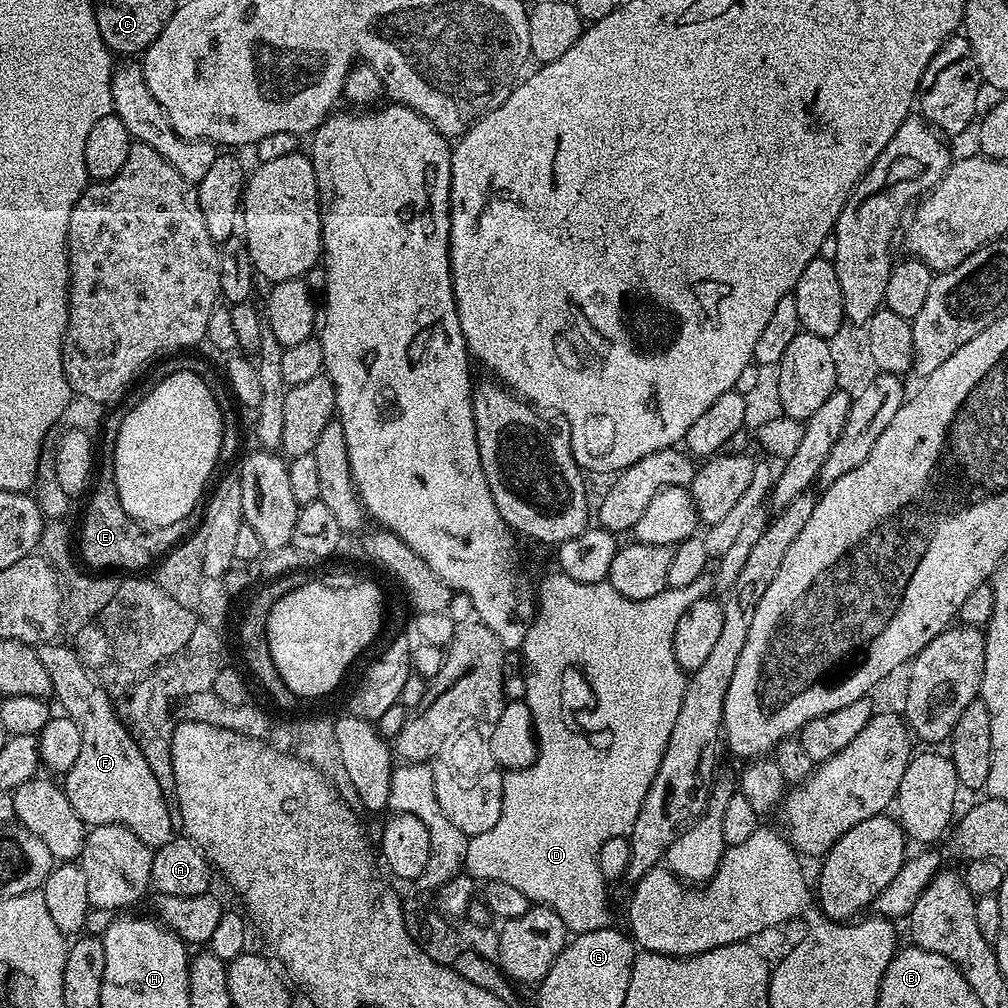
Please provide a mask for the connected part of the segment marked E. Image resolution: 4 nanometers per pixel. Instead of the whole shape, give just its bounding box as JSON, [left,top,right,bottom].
[80,406,202,574]

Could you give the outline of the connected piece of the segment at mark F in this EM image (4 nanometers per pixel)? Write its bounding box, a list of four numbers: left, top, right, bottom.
[38,643,174,848]

